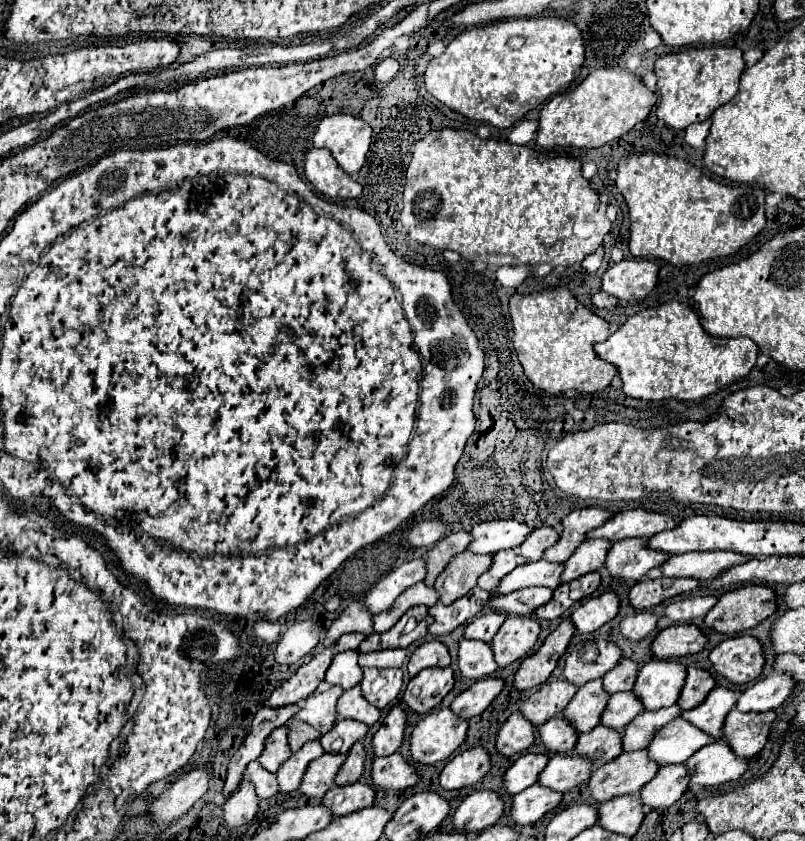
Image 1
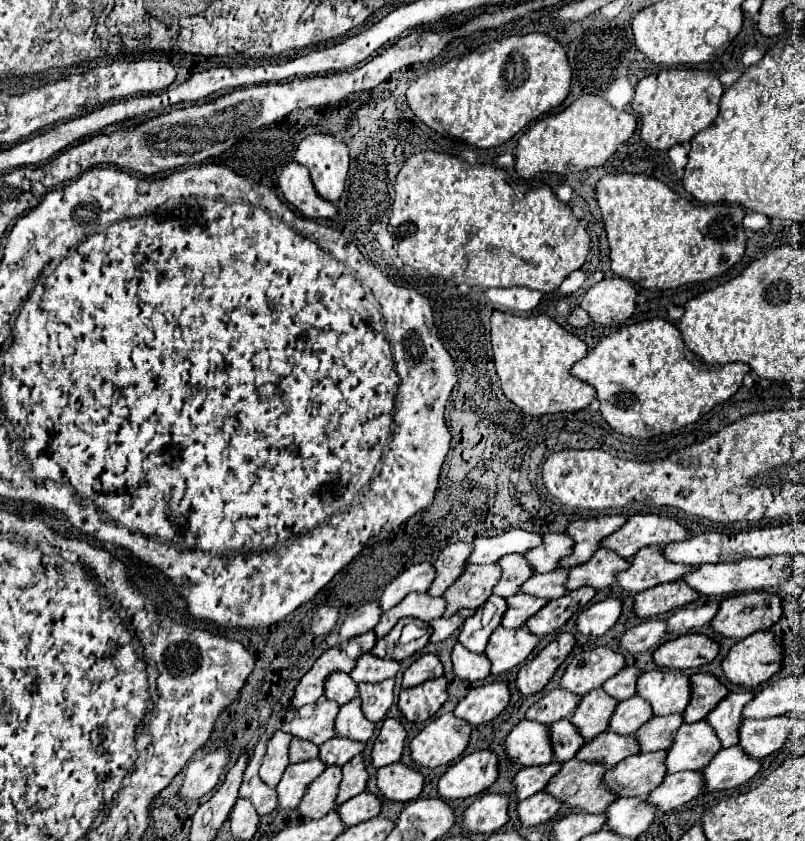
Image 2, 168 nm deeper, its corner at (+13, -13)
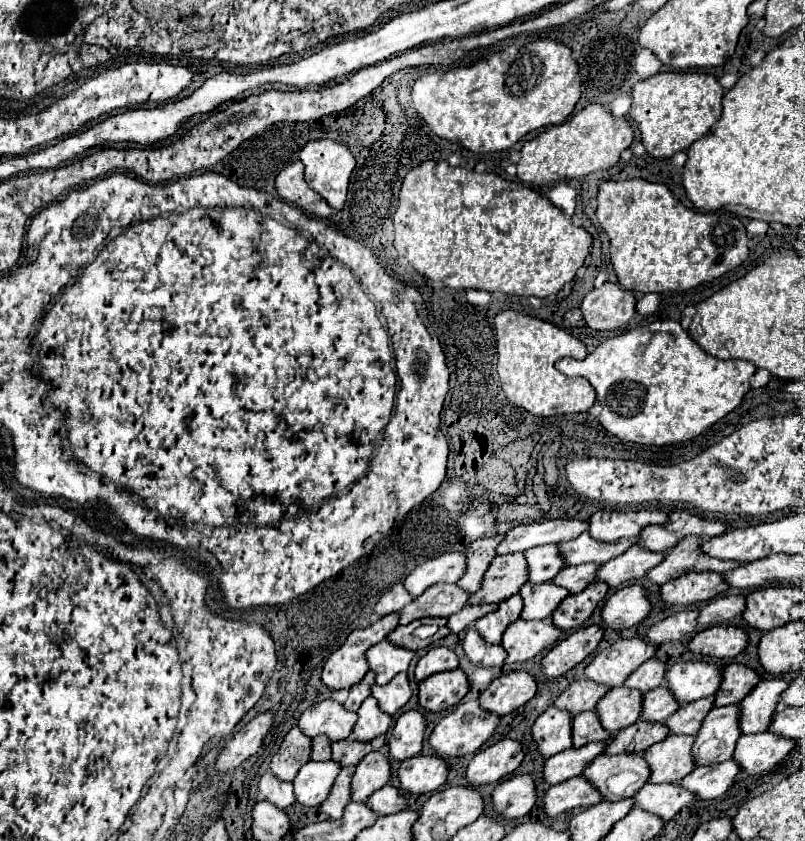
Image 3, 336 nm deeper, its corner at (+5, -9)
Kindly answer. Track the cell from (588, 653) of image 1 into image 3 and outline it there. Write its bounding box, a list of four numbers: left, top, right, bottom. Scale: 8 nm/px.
[585,639,655,687]

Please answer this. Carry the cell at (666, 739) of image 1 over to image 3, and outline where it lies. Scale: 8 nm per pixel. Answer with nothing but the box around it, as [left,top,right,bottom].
[691,705,739,765]

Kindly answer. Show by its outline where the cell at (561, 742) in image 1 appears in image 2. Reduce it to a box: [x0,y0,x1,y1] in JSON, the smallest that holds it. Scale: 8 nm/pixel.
[551,719,585,763]

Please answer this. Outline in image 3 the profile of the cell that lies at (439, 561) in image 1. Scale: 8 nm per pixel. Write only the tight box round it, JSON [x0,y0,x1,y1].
[457,537,499,593]

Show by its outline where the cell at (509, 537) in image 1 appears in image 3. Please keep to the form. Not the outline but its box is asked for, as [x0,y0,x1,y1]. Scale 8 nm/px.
[497,519,589,555]

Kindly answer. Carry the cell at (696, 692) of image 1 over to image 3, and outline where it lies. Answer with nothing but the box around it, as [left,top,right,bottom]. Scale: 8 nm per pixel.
[715,663,759,707]

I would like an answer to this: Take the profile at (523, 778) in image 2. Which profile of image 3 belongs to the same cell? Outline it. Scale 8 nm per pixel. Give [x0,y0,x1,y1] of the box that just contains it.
[543,743,607,785]

